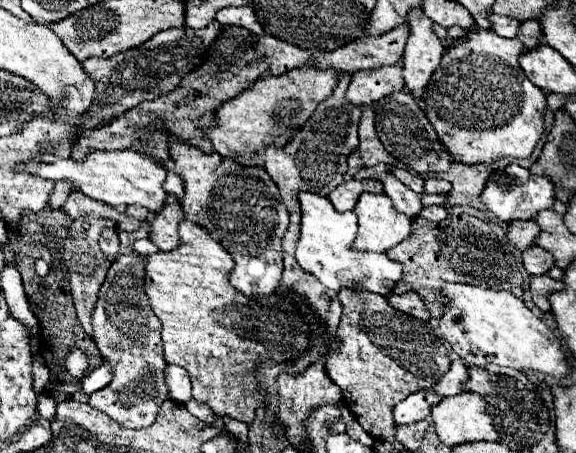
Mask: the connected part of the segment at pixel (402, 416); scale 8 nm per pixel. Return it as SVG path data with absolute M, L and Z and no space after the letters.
M415 392L415 394L407 396L393 408L395 424L399 426L399 424L413 424L413 422L425 420L429 416L431 404L437 404L439 398L441 396L427 394L427 392Z

